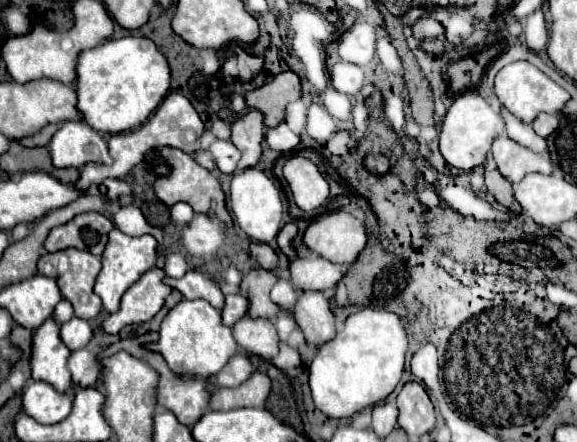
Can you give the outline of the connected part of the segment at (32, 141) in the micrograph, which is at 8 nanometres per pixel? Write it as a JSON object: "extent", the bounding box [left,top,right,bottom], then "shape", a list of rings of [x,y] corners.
{"extent":[20,125,58,147],"shape":[[[46,125],[40,133],[36,133],[34,137],[26,137],[26,139],[22,139],[20,143],[22,143],[24,147],[46,147],[46,145],[50,143],[54,131],[58,131],[58,125]]]}

